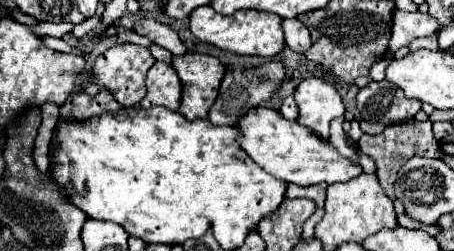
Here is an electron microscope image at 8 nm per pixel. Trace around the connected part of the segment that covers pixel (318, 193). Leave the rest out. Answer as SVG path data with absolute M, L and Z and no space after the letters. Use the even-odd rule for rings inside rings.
M326 183L322 185L312 185L312 187L296 187L296 185L290 185L288 191L292 191L294 195L292 197L308 197L316 203L316 207L324 207L324 199L326 199Z

